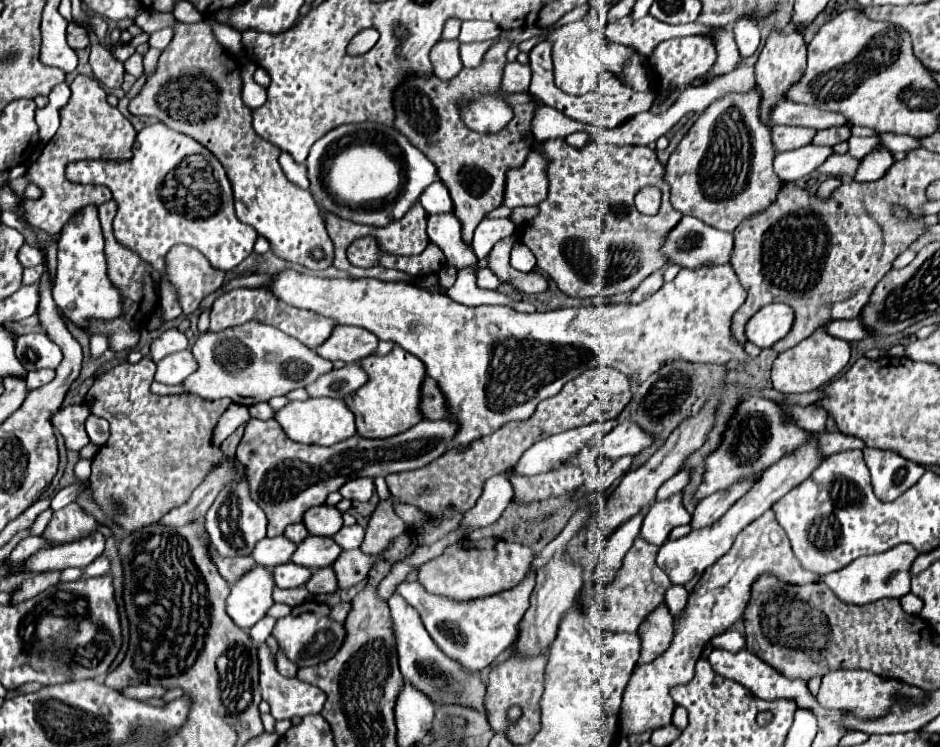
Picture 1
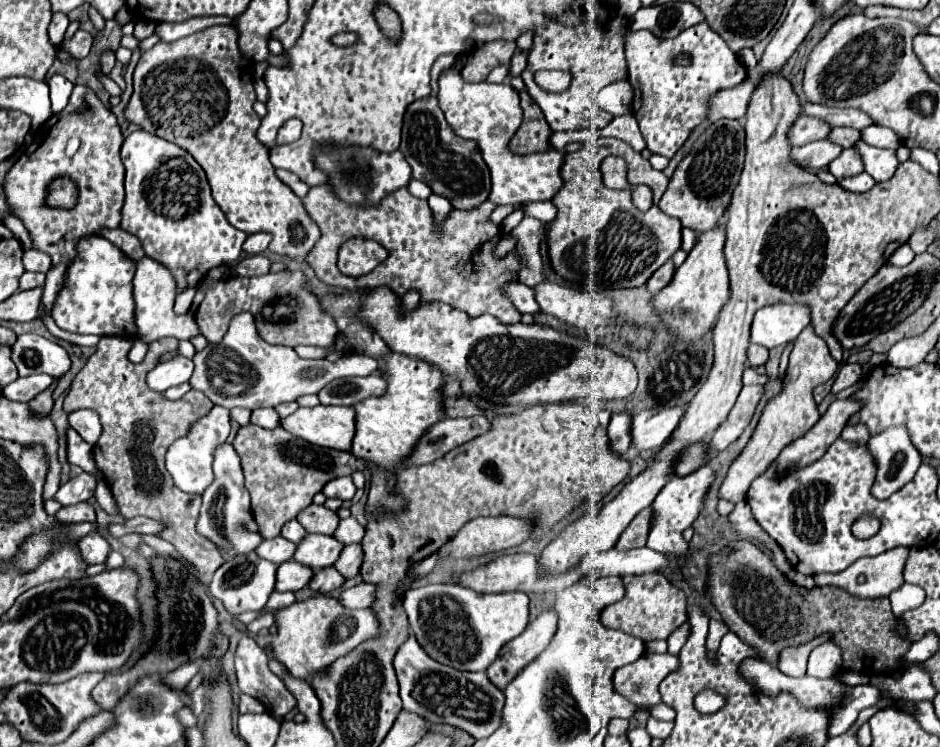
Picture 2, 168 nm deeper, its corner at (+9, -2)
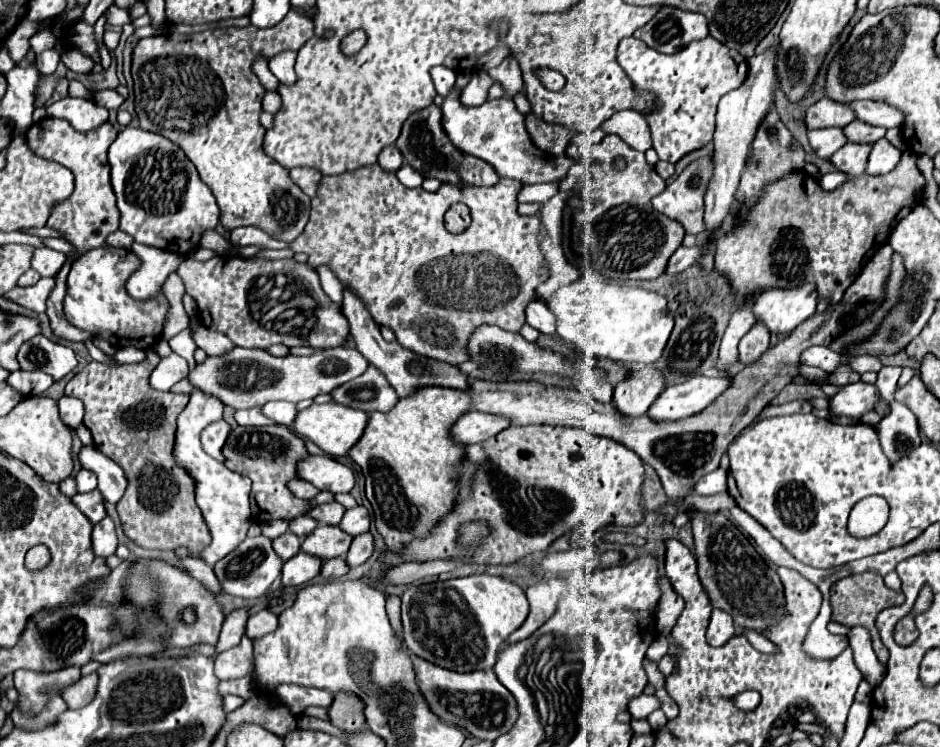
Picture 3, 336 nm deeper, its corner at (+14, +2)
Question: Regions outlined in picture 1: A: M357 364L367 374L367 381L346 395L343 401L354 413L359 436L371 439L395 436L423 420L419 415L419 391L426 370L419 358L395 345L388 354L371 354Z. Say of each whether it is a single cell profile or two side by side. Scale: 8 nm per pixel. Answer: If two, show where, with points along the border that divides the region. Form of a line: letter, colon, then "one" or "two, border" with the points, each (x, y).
A: one

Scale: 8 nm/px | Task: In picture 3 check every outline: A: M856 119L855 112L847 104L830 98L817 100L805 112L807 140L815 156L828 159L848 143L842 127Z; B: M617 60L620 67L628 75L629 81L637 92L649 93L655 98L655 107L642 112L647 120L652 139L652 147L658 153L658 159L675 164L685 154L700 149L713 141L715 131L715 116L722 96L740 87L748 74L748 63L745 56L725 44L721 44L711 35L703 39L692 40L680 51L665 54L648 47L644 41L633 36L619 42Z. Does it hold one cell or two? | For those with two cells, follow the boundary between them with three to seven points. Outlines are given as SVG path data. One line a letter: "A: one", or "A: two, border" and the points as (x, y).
A: two, border (841, 128), (830, 126), (807, 129)
B: one

